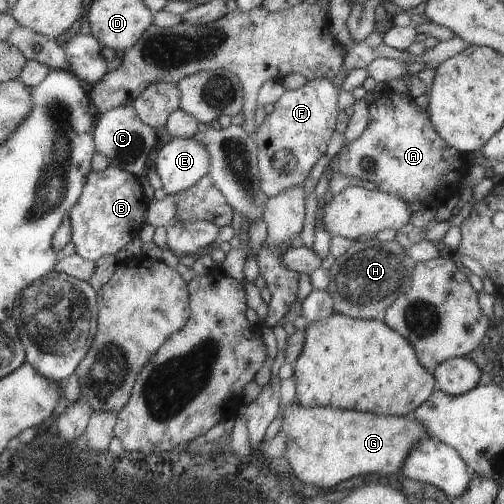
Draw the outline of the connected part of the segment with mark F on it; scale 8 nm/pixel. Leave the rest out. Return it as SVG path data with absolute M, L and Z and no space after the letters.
M329 79L310 80L298 90L290 90L274 104L272 114L264 118L254 139L258 146L260 181L268 196L276 196L286 188L304 186L314 165L325 155L334 132L343 124L338 108L341 86Z

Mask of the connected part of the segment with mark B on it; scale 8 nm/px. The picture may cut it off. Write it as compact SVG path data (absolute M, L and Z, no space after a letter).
M109 165L105 170L91 171L82 195L68 215L75 253L94 262L102 255L115 255L144 227L144 210L148 204L139 178L125 169Z

